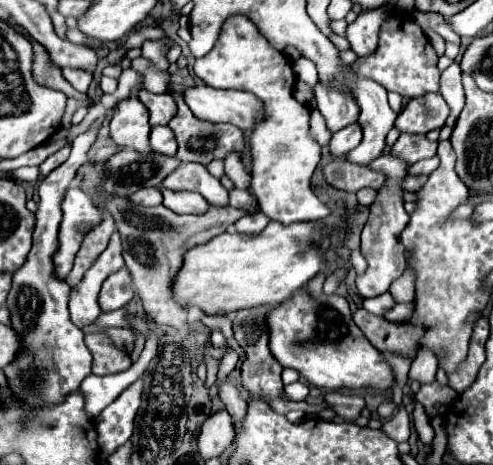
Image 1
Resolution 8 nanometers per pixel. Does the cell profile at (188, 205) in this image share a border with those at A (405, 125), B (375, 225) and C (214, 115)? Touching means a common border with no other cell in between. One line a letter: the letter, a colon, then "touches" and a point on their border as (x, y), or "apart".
A: apart
B: apart
C: apart

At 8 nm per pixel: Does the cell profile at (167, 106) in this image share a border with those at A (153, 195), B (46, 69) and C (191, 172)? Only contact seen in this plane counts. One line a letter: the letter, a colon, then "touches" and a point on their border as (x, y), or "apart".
A: apart
B: apart
C: apart

